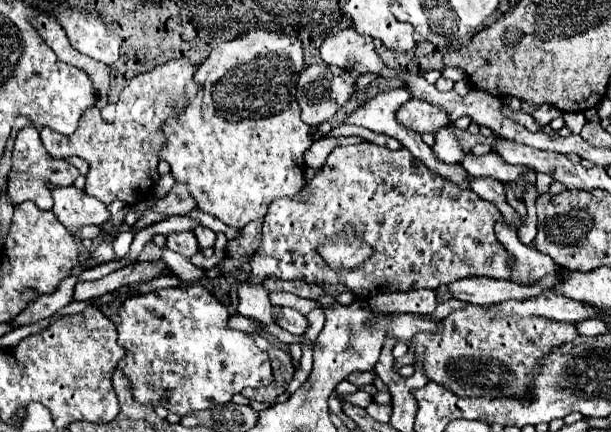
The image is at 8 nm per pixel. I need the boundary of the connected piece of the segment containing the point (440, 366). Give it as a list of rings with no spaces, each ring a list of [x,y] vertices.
[[[467,305],[463,311],[453,311],[443,321],[443,331],[439,335],[417,335],[411,343],[415,345],[415,359],[421,359],[425,365],[425,375],[429,381],[443,383],[443,387],[455,391],[455,395],[463,397],[517,397],[517,399],[529,399],[529,375],[533,367],[537,367],[537,361],[551,351],[551,347],[557,347],[569,339],[575,339],[577,331],[573,323],[559,323],[549,319],[491,319],[487,315],[487,307],[475,307]]]

